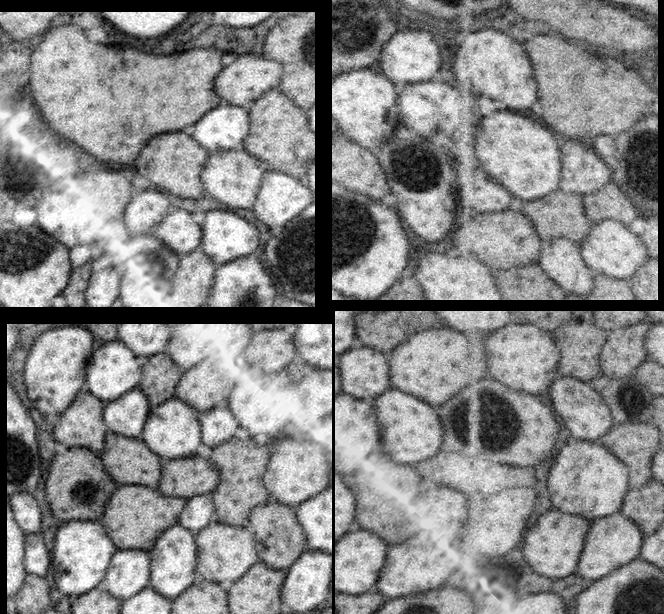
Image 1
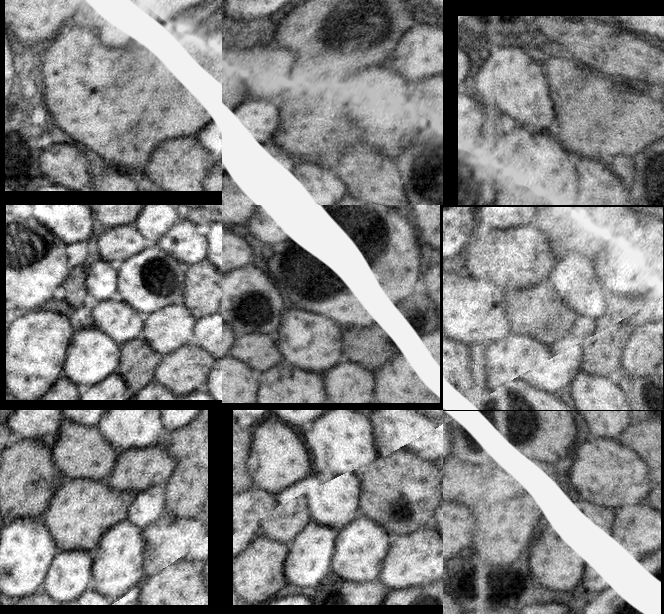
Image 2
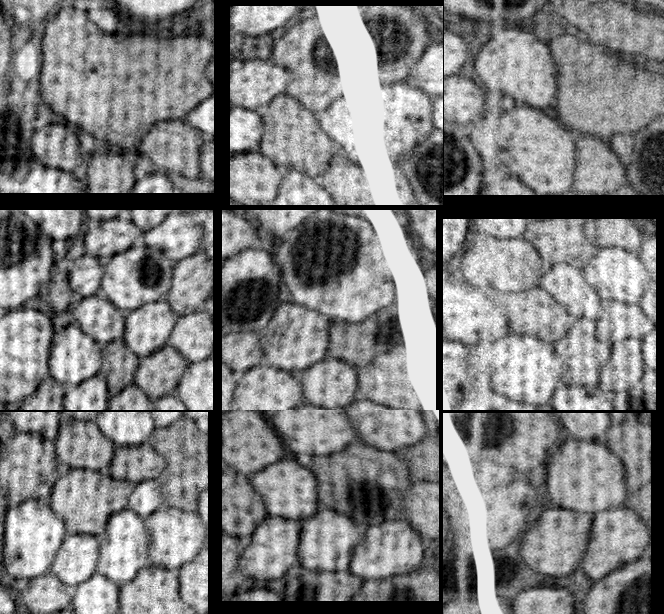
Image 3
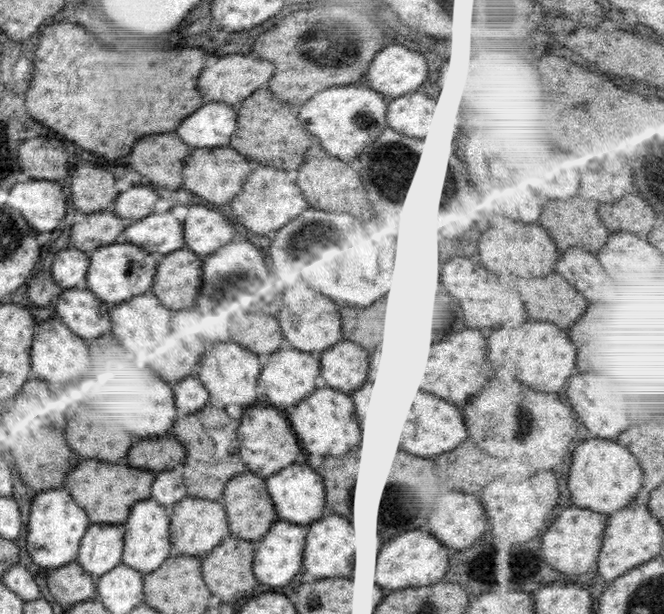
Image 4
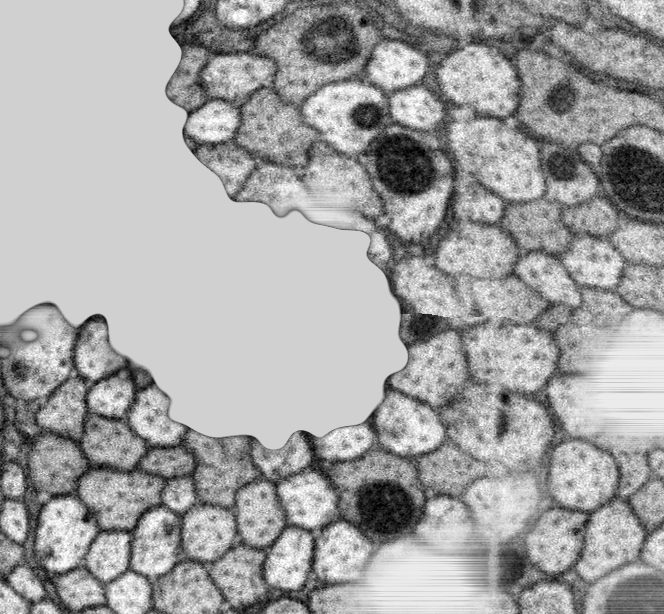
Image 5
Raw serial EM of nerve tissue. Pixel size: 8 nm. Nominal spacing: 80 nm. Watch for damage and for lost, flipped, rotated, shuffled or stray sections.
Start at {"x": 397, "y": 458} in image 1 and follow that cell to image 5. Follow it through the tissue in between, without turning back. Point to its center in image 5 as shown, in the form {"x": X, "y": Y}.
{"x": 404, "y": 427}

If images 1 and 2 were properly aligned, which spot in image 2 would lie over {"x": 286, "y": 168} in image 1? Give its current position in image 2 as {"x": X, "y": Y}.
{"x": 323, "y": 159}

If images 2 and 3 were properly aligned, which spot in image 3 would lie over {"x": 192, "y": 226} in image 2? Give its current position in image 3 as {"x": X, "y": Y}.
{"x": 192, "y": 216}

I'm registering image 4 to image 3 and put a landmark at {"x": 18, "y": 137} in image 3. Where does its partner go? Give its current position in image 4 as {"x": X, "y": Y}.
{"x": 7, "y": 149}

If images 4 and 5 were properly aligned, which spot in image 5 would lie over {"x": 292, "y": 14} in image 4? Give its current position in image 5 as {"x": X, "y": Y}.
{"x": 298, "y": 11}

